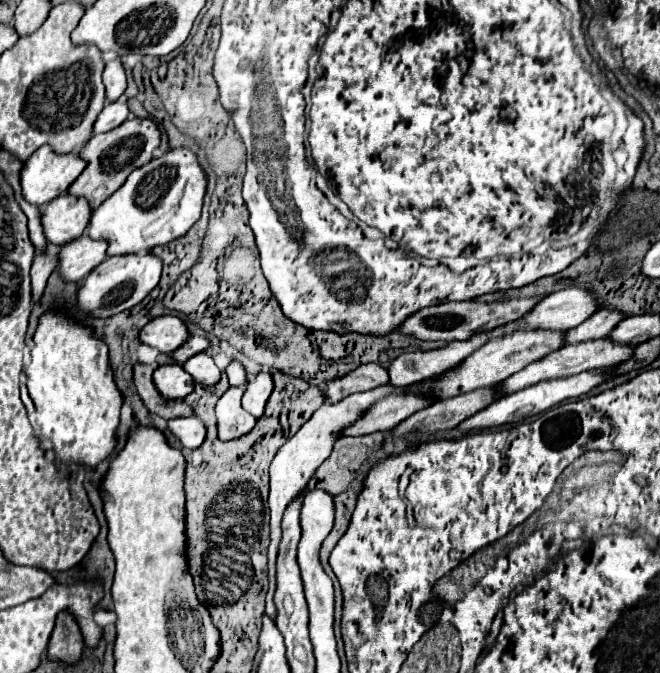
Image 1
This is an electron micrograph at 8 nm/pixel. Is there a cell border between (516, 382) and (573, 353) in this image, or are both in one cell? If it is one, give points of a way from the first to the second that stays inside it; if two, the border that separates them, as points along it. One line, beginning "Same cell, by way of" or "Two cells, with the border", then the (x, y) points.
Same cell, by way of (545, 366)

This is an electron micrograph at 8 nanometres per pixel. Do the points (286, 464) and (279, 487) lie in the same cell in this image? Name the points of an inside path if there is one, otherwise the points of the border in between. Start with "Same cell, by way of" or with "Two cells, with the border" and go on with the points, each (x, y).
Same cell, by way of (283, 476)

